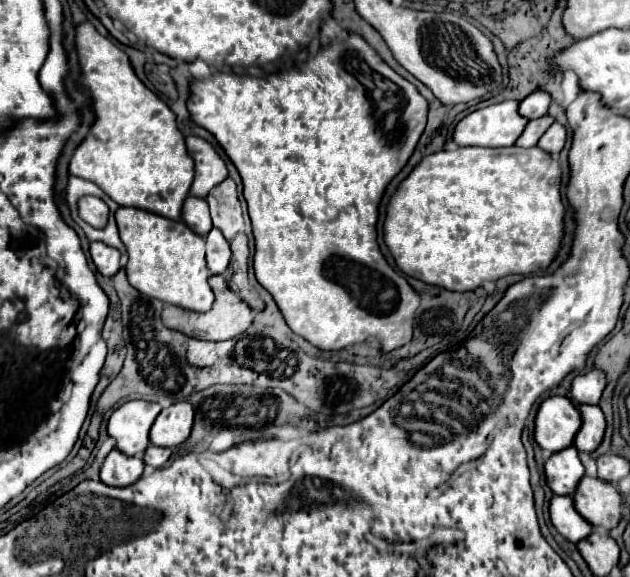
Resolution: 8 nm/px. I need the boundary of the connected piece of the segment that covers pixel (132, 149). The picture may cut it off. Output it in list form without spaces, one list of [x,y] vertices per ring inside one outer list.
[[[91,23],[77,25],[77,53],[83,71],[83,81],[95,101],[97,121],[85,141],[75,149],[69,173],[95,183],[121,207],[137,207],[179,221],[181,207],[189,197],[189,187],[195,177],[195,161],[187,151],[183,133],[177,129],[175,113],[151,89],[141,83],[129,63],[129,57],[107,37],[103,37]]]

